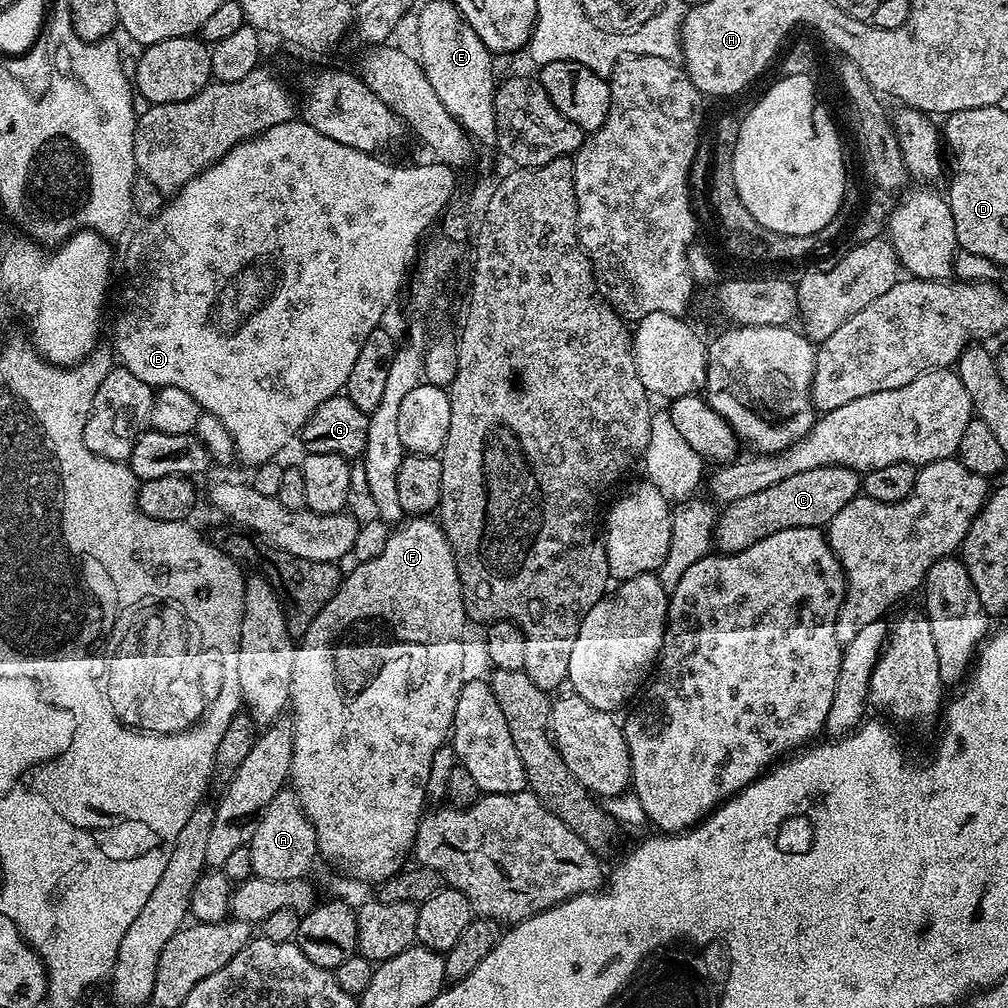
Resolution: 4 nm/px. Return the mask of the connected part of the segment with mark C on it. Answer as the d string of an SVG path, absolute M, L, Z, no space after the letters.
M840 464L825 468L802 470L769 488L758 490L756 494L746 494L744 498L731 500L716 517L714 548L717 553L741 552L778 530L791 528L823 529L842 506L846 506L862 492L861 473Z

